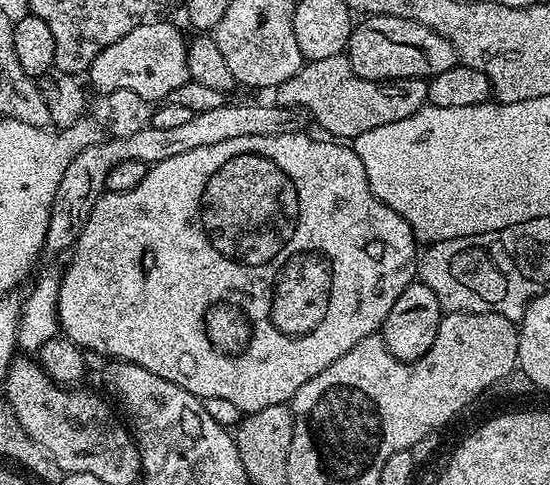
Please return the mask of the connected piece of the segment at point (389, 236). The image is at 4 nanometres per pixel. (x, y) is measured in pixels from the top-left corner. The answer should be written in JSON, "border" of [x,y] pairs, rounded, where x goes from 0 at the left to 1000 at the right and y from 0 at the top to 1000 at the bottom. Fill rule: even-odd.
{"border":[[[544,270],[540,274],[504,274],[502,278],[444,278],[436,287],[407,287],[407,295],[378,295],[378,303],[356,303],[349,311],[335,311],[335,320],[313,320],[313,328],[298,328],[275,338],[256,359],[251,381],[236,392],[189,396],[173,425],[167,427],[165,441],[160,443],[153,468],[142,482],[140,497],[135,499],[133,515],[125,524],[125,530],[129,528],[127,540],[120,546],[120,565],[105,579],[105,670],[109,678],[115,678],[111,685],[151,722],[173,720],[178,728],[195,728],[195,738],[200,740],[245,746],[278,769],[295,771],[295,777],[307,786],[322,786],[327,798],[335,798],[364,821],[422,823],[422,831],[429,831],[429,839],[438,843],[442,854],[464,852],[480,839],[533,829],[538,806],[545,806],[545,798],[553,798],[553,790],[560,790],[560,781],[582,773],[582,765],[589,765],[589,757],[611,748],[611,740],[618,740],[618,732],[640,724],[640,715],[647,715],[647,707],[655,707],[664,695],[682,693],[693,680],[698,658],[705,658],[705,641],[713,641],[713,625],[720,625],[720,616],[727,616],[727,600],[735,600],[735,592],[742,592],[747,579],[755,577],[764,555],[764,499],[753,485],[753,472],[718,431],[702,423],[680,400],[662,348],[662,336],[655,336],[642,305],[615,287],[578,282],[562,282],[556,270]]]}

